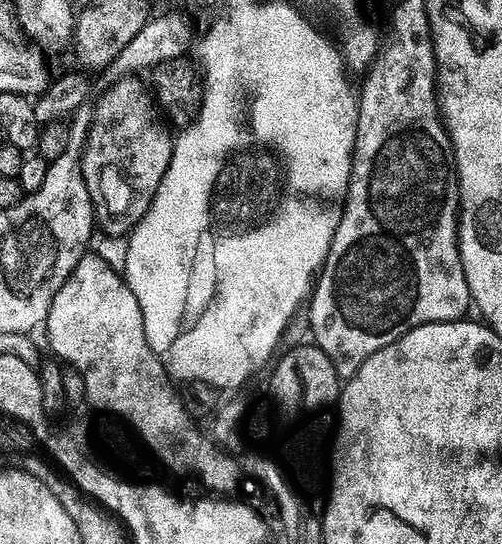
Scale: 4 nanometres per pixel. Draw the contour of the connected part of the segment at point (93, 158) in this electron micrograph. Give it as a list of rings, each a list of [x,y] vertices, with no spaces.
[[[138,76],[120,78],[118,82],[107,87],[102,99],[97,99],[95,122],[91,126],[86,150],[83,152],[84,180],[91,194],[97,225],[102,225],[106,234],[126,236],[137,227],[156,196],[156,188],[160,188],[164,180],[164,172],[170,166],[174,151],[175,139],[172,137],[172,130],[170,134],[171,127],[164,121],[151,87],[147,83],[145,86],[140,79]]]

